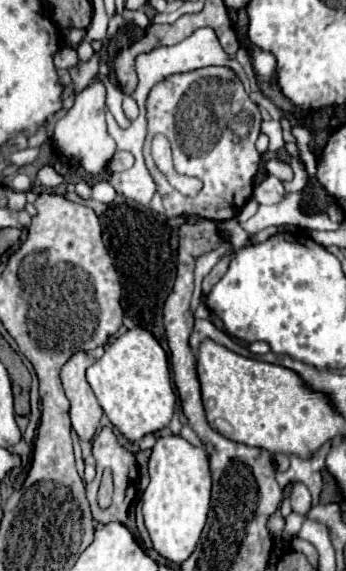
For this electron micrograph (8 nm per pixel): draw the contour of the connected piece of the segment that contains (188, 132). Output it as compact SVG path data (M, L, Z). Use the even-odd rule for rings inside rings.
M207 66L207 68L199 68L185 74L173 74L161 84L157 84L153 92L149 94L147 122L149 126L147 126L143 156L157 184L157 192L163 198L165 212L171 218L173 216L199 216L199 218L207 218L215 222L235 218L235 214L243 208L243 204L253 194L253 176L261 160L261 154L255 150L255 142L259 138L259 128L261 128L261 112L259 112L259 106L245 92L239 76L231 68L225 68L225 66ZM155 134L165 134L169 138L171 148L173 148L173 164L177 172L203 180L203 188L197 196L193 198L183 196L165 180L163 172L157 168L157 164L151 158L151 140Z

